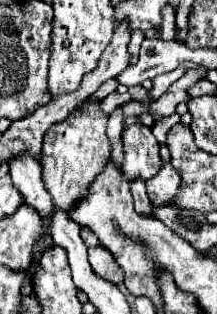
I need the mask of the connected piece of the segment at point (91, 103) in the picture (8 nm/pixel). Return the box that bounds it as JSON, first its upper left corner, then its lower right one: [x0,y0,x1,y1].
[42,99,108,211]

